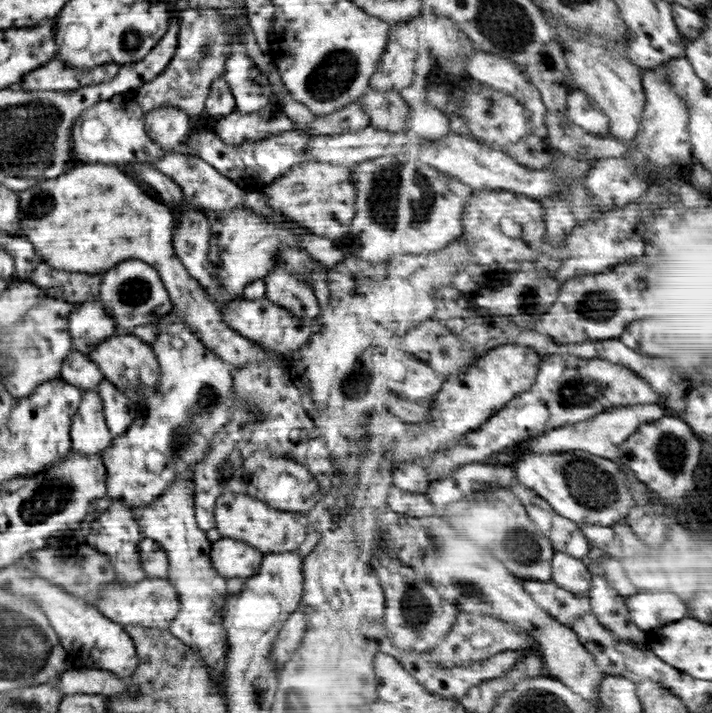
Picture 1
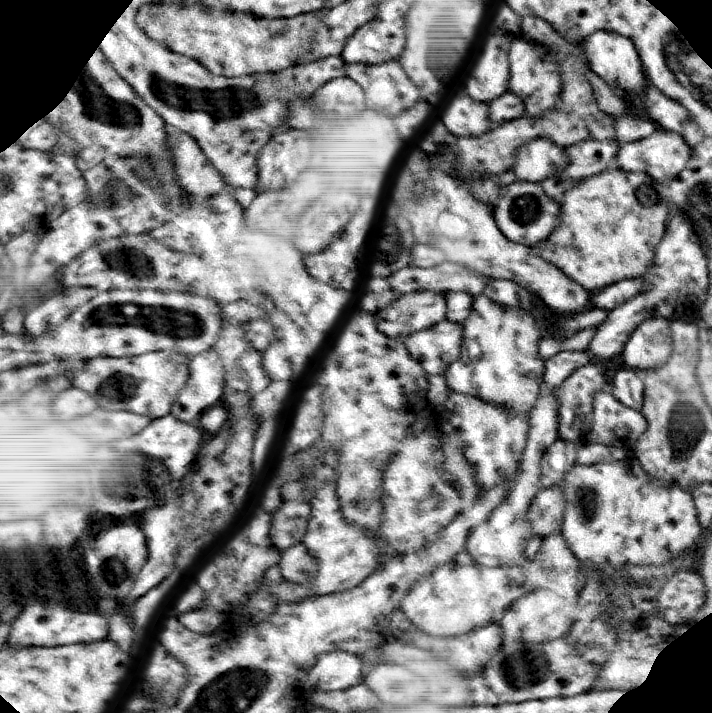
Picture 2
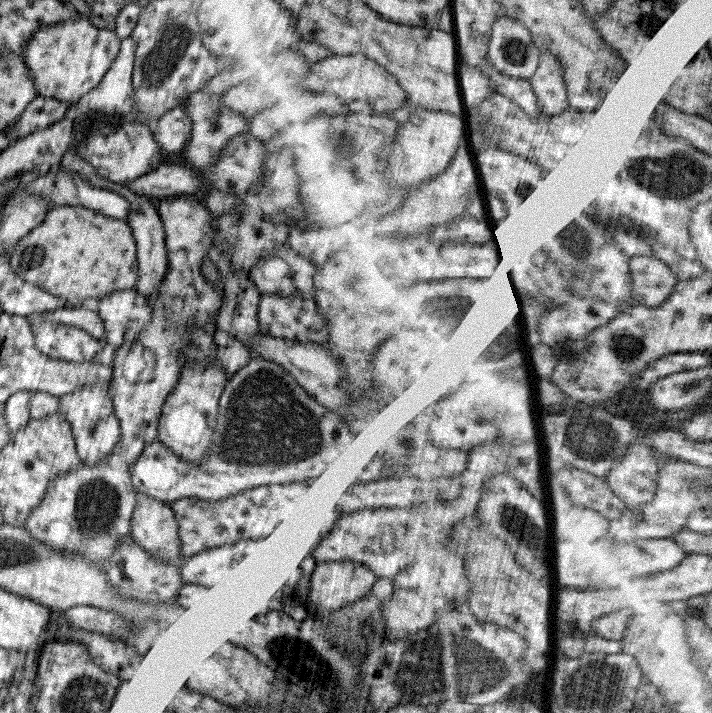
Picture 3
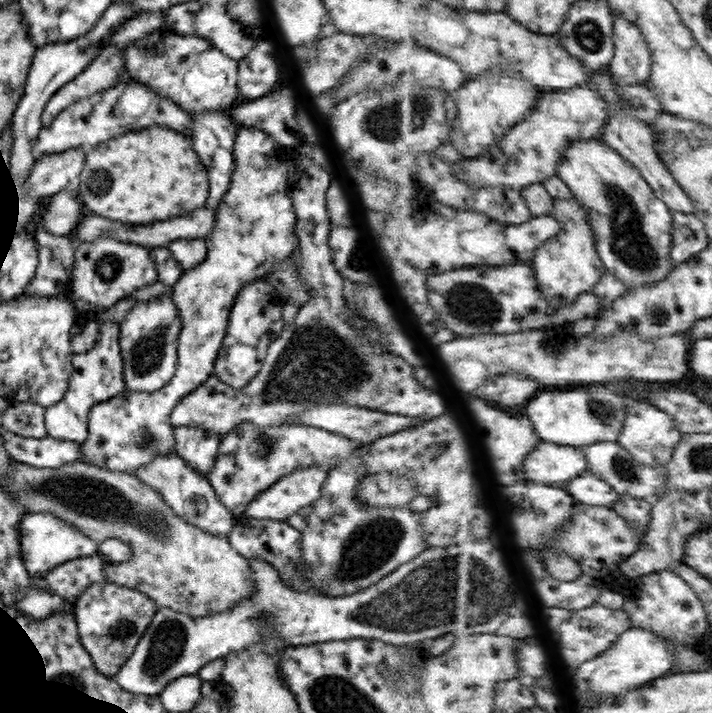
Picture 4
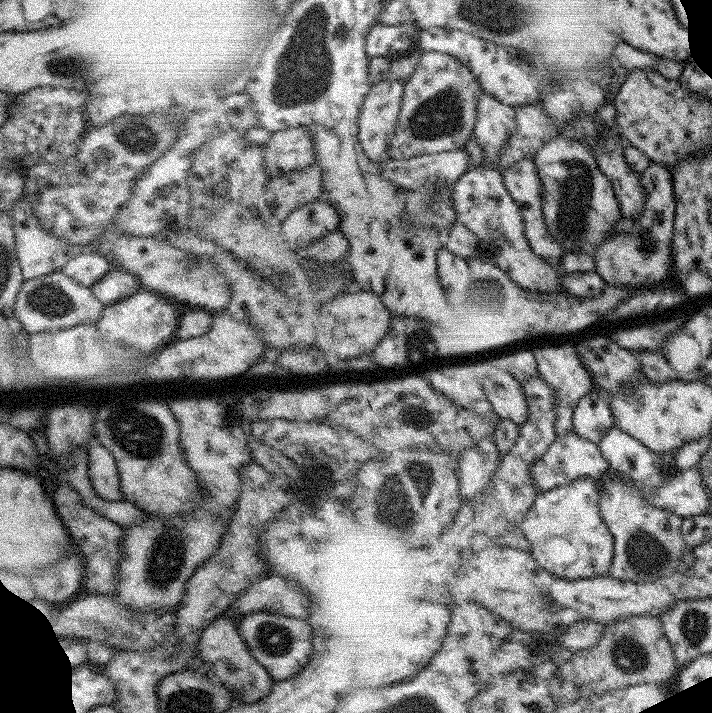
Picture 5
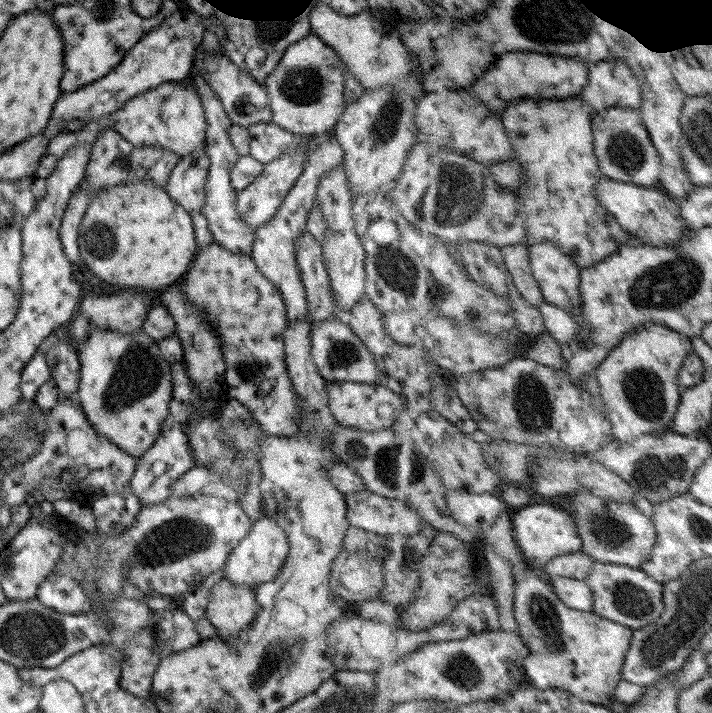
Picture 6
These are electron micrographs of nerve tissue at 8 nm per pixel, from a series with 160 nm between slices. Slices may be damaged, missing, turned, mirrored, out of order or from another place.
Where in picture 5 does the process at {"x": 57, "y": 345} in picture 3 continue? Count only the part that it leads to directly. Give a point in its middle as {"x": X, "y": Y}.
{"x": 646, "y": 254}

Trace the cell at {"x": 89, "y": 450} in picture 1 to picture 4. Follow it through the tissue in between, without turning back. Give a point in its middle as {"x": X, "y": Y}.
{"x": 148, "y": 335}

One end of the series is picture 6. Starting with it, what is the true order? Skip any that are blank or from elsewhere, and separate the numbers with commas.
6, 5, 4, 3, 2, 1

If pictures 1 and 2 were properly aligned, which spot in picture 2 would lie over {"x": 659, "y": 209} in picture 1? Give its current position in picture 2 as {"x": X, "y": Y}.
{"x": 279, "y": 680}

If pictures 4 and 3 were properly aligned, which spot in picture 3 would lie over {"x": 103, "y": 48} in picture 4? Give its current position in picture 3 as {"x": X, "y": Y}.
{"x": 38, "y": 122}

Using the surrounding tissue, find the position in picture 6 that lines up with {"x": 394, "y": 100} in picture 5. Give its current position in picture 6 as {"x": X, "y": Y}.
{"x": 230, "y": 572}

